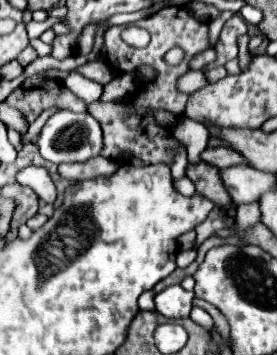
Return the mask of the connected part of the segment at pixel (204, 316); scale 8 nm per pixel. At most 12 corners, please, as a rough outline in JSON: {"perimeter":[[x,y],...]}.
{"perimeter":[[192,308],[190,318],[200,326],[214,328],[212,316],[202,308]]}

